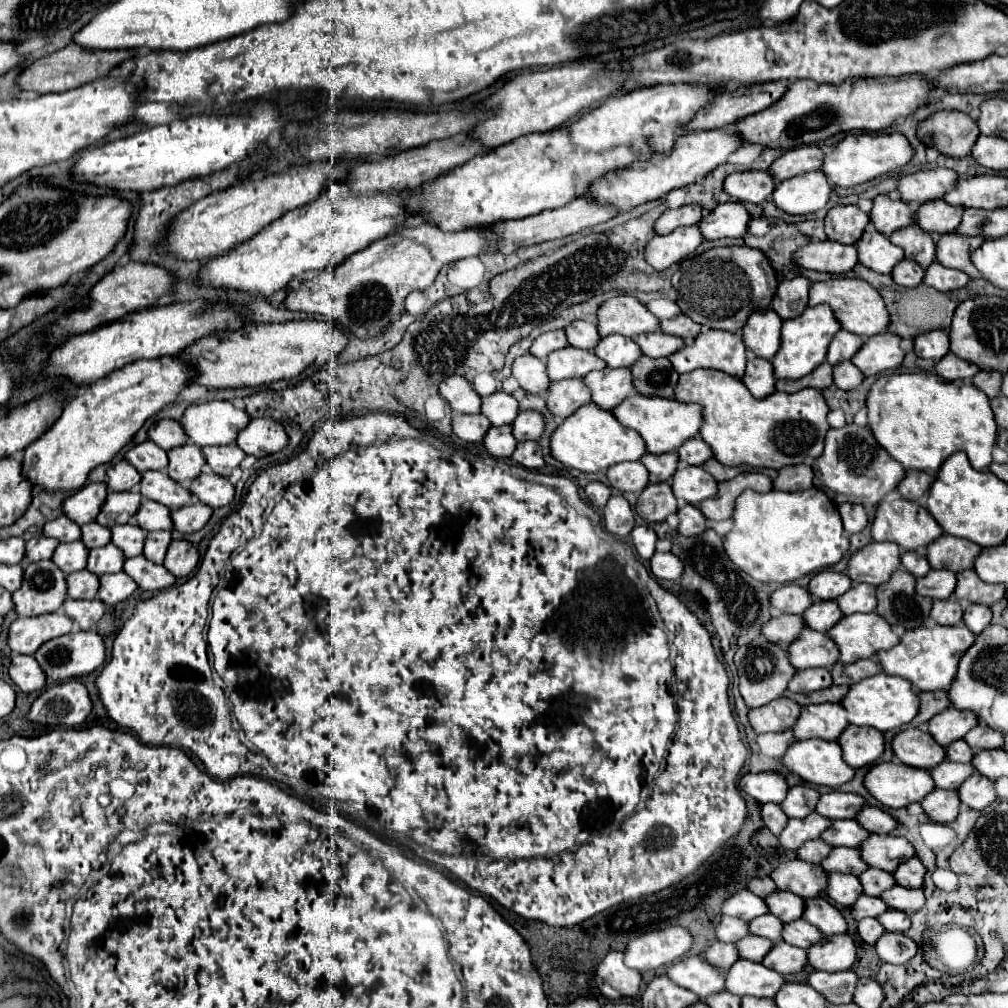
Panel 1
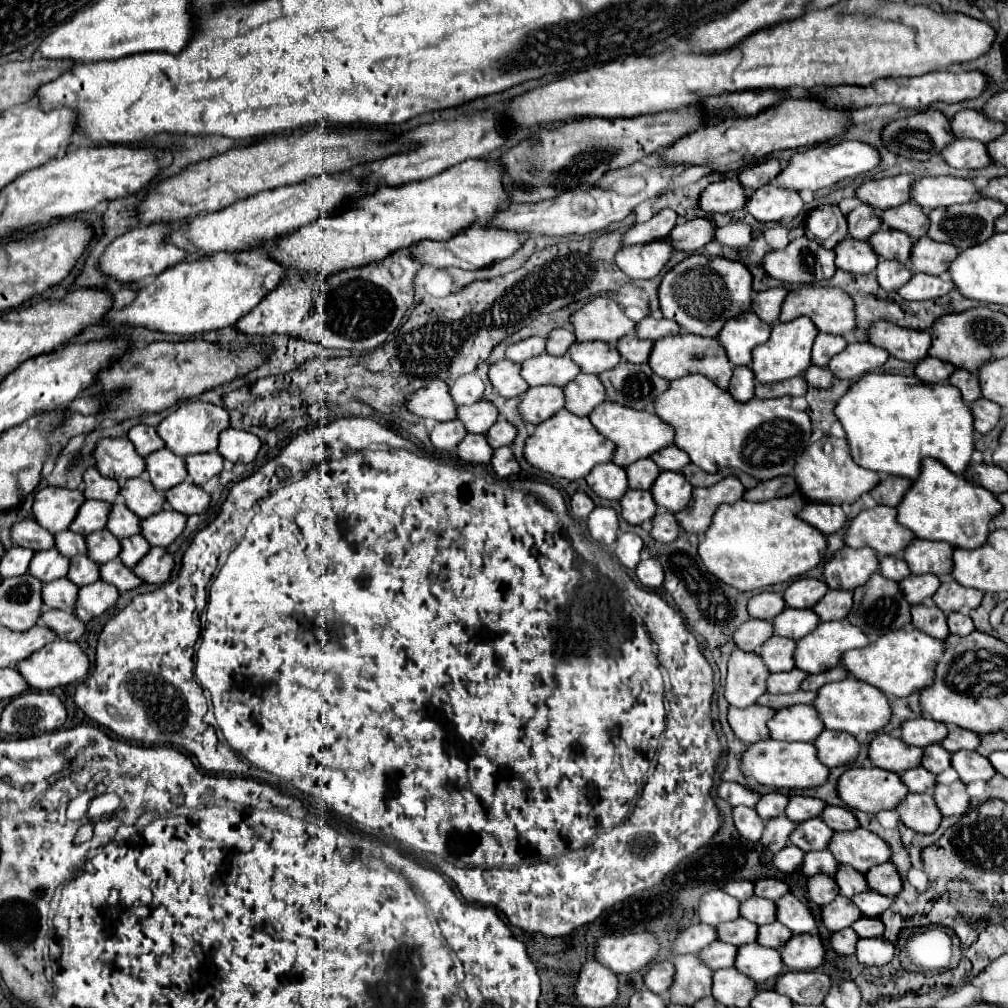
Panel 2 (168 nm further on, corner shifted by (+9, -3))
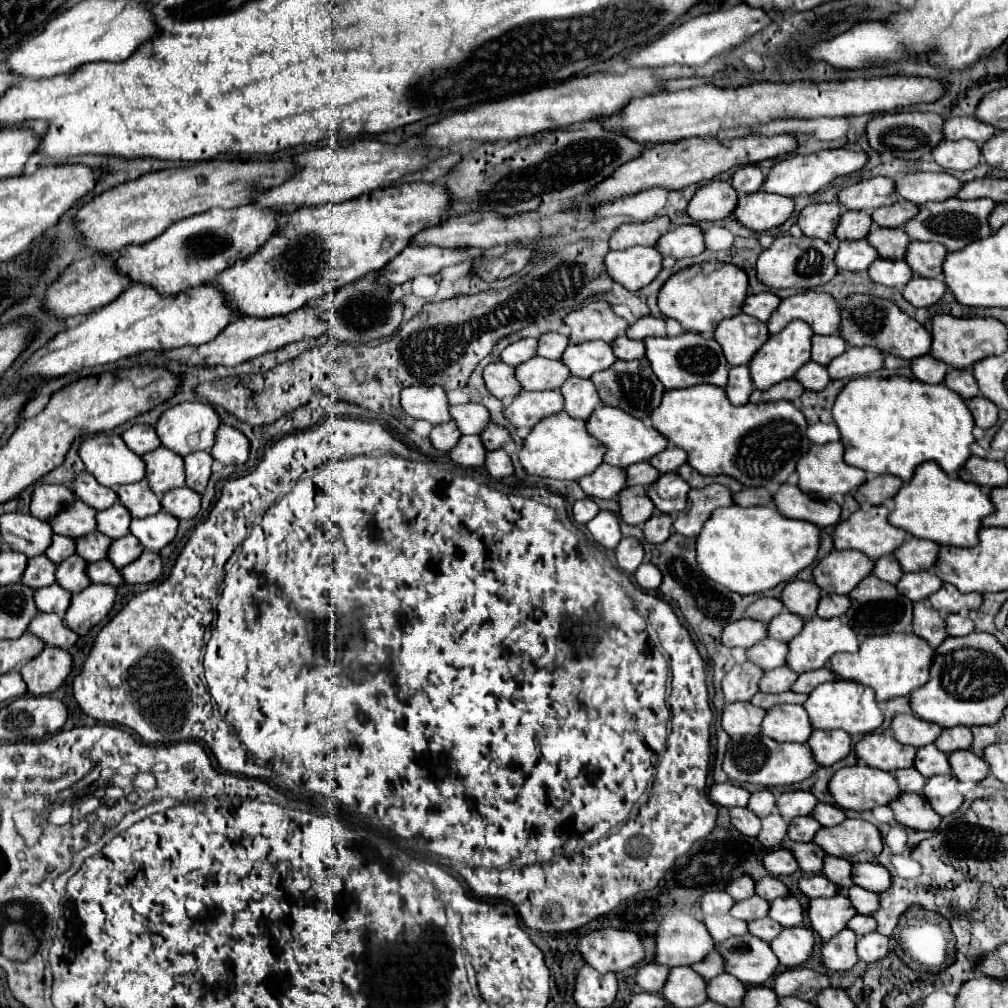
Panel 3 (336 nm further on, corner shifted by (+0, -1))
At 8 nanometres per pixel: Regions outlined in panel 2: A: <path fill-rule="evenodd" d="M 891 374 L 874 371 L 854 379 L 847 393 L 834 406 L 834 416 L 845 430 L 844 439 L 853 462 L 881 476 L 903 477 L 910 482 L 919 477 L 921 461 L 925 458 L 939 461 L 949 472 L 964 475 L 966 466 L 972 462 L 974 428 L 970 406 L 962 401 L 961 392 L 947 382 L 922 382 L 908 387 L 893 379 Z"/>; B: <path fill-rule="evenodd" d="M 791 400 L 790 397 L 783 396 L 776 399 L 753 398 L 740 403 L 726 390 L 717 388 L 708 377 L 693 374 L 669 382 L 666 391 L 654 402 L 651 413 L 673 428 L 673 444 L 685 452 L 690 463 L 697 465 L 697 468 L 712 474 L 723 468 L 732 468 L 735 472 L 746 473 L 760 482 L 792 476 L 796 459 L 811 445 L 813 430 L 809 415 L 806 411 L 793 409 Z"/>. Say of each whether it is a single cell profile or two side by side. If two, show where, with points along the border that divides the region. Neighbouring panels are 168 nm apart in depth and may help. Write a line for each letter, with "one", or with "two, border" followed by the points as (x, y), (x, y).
A: one
B: one

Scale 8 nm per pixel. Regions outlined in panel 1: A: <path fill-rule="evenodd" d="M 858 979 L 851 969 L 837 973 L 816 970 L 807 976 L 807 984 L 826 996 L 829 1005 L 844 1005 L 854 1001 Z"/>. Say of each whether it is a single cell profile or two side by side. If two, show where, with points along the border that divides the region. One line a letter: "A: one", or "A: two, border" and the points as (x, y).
A: one

